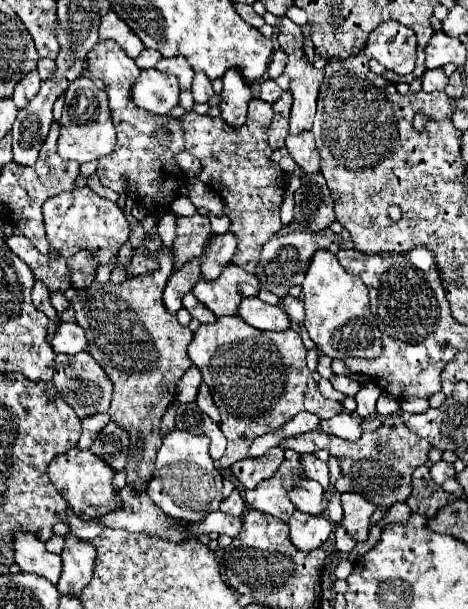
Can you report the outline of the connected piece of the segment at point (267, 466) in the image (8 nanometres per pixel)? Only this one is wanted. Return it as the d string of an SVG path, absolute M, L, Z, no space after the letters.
M270 448L260 458L244 458L240 462L236 462L234 466L230 466L230 472L246 490L252 490L262 480L272 478L272 474L276 474L276 468L280 468L282 460L284 460L284 450Z

